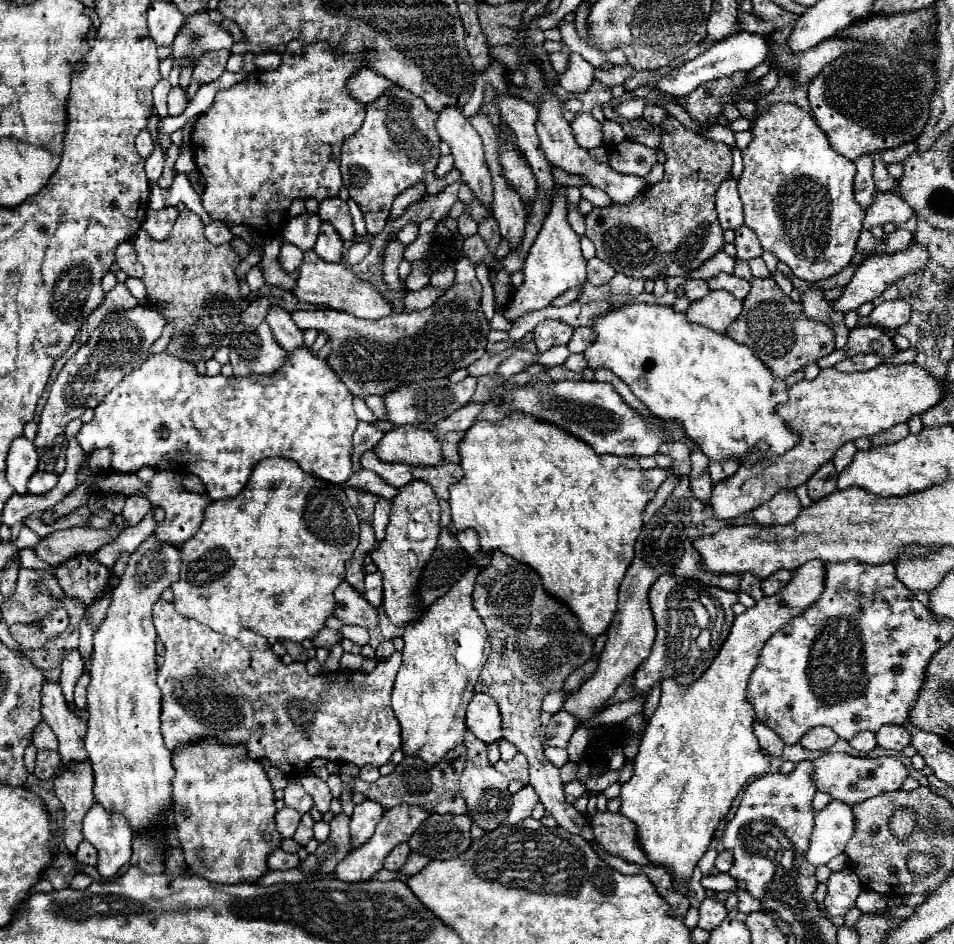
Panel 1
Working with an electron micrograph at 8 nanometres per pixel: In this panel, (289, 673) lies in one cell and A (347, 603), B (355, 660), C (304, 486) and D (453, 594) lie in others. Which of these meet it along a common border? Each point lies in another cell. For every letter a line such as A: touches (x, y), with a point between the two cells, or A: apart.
A: apart
B: touches (350, 669)
C: touches (218, 631)
D: touches (391, 704)

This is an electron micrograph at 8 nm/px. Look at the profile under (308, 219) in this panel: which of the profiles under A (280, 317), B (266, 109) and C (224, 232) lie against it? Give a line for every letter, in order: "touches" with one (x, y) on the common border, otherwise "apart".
A: apart
B: touches (283, 224)
C: apart

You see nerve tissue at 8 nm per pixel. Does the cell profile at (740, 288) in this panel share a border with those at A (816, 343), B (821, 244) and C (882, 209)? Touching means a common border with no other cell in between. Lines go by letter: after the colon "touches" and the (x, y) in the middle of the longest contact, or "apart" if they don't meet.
A: touches (749, 291)
B: apart
C: apart

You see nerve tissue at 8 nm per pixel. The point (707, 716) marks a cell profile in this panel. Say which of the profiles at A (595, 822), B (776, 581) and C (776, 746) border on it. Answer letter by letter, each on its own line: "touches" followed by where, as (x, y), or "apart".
A: touches (635, 836)
B: touches (781, 588)
C: touches (758, 741)

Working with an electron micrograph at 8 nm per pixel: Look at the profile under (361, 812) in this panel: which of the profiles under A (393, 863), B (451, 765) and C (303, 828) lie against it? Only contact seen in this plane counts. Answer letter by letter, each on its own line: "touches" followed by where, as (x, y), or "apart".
A: apart
B: touches (377, 802)
C: apart

